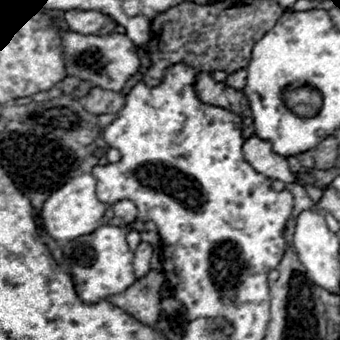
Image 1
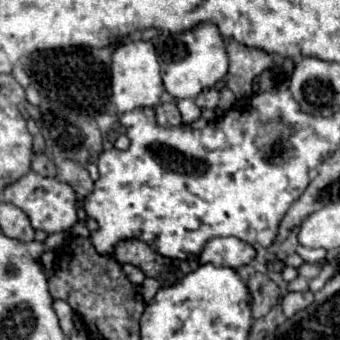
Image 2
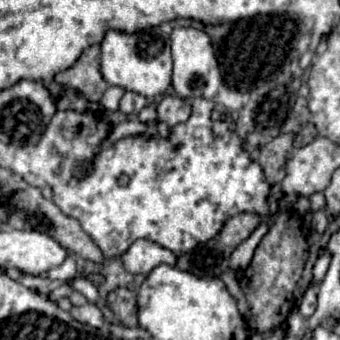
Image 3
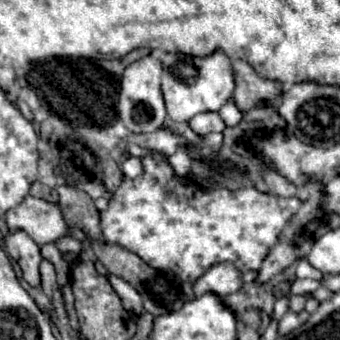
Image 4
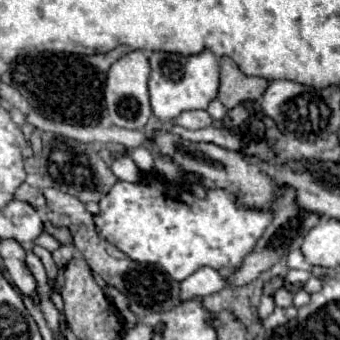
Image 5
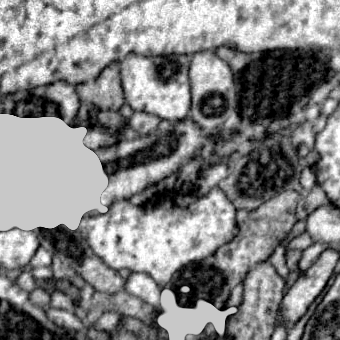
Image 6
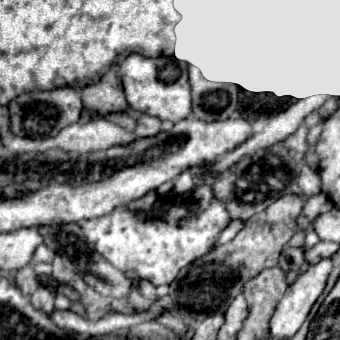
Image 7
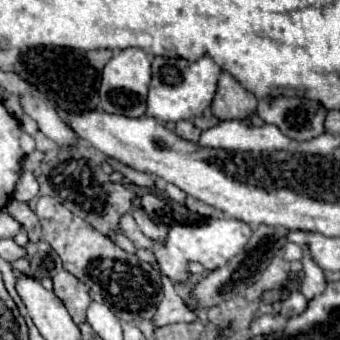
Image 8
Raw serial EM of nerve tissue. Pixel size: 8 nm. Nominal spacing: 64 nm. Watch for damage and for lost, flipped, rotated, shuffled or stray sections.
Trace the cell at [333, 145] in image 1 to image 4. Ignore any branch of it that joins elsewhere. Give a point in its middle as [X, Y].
[246, 322]

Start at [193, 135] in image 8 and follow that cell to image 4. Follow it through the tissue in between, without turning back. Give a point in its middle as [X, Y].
[207, 123]

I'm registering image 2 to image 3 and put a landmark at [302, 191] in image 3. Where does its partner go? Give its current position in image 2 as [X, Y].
[56, 226]

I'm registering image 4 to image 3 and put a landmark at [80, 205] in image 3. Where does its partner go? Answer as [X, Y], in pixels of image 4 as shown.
[280, 212]

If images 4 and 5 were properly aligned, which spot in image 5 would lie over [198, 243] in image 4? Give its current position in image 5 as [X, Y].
[187, 238]

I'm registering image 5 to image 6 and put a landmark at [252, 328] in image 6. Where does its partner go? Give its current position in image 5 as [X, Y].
[87, 328]

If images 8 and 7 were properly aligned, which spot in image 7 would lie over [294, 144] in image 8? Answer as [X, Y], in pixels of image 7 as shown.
[45, 144]

